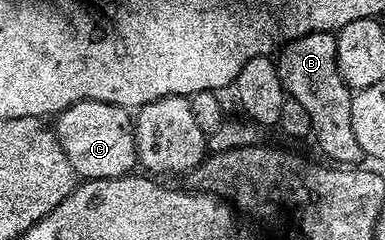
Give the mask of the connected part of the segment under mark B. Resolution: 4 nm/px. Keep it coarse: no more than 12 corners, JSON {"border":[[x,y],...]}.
{"border":[[309,33],[281,48],[279,77],[337,165],[364,158],[337,41]]}

